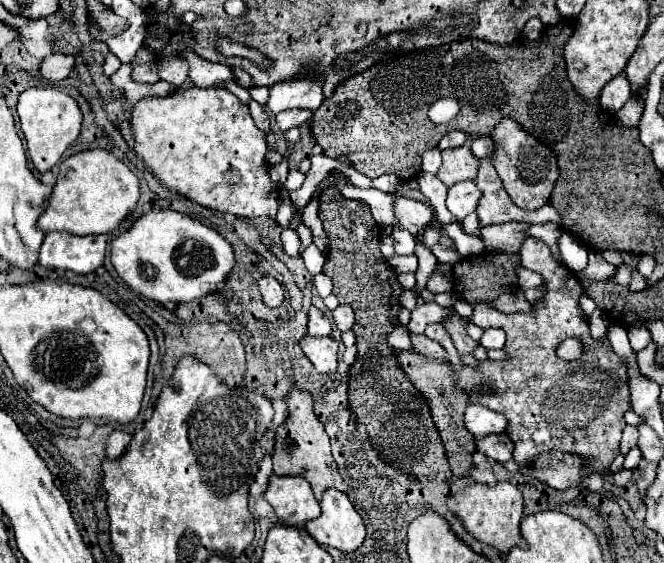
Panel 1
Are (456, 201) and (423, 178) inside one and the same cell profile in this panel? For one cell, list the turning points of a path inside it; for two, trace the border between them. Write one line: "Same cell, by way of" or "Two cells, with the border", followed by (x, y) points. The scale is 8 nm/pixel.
Two cells, with the border (449, 188), (448, 197), (446, 197), (446, 207), (452, 215), (455, 215), (459, 219), (459, 222)

